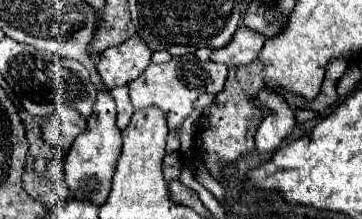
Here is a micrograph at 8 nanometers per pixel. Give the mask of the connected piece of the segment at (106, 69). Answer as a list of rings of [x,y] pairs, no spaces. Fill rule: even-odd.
[[[132,37],[116,47],[108,47],[96,59],[96,69],[108,87],[118,87],[134,81],[146,69],[150,57],[152,51],[148,51],[142,41]]]

